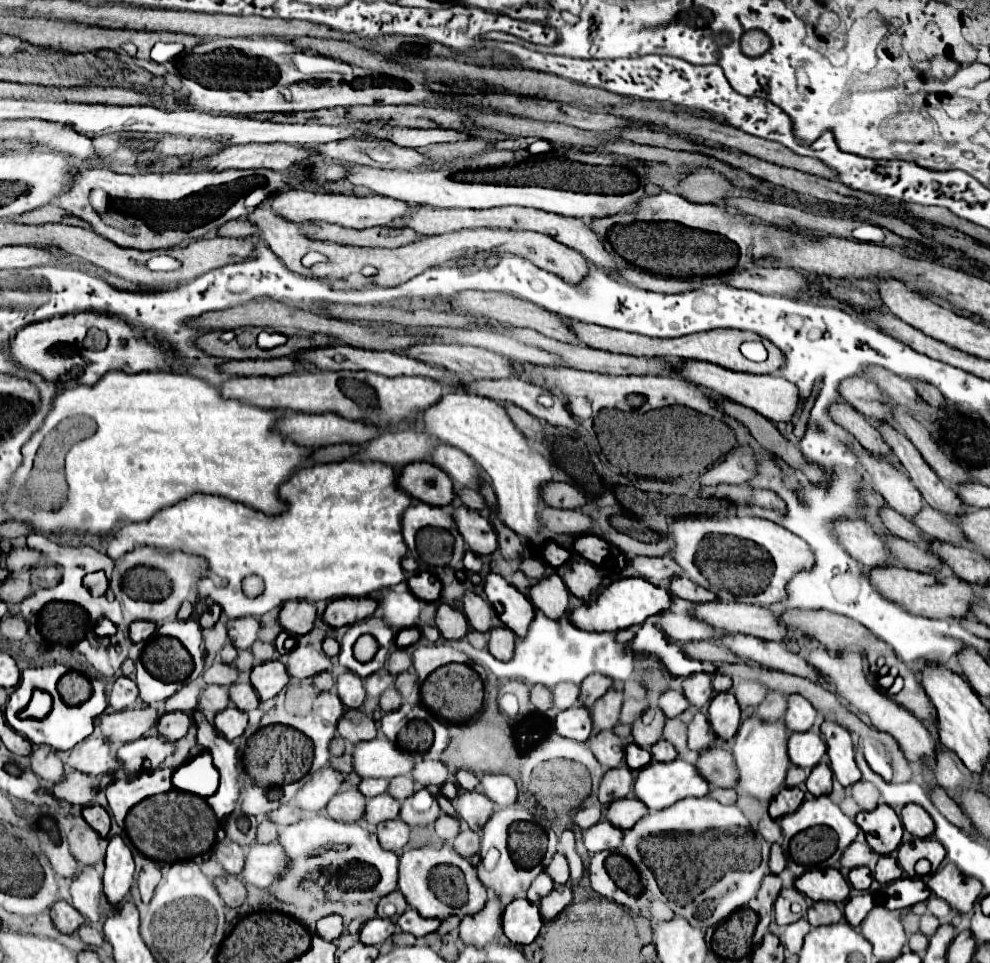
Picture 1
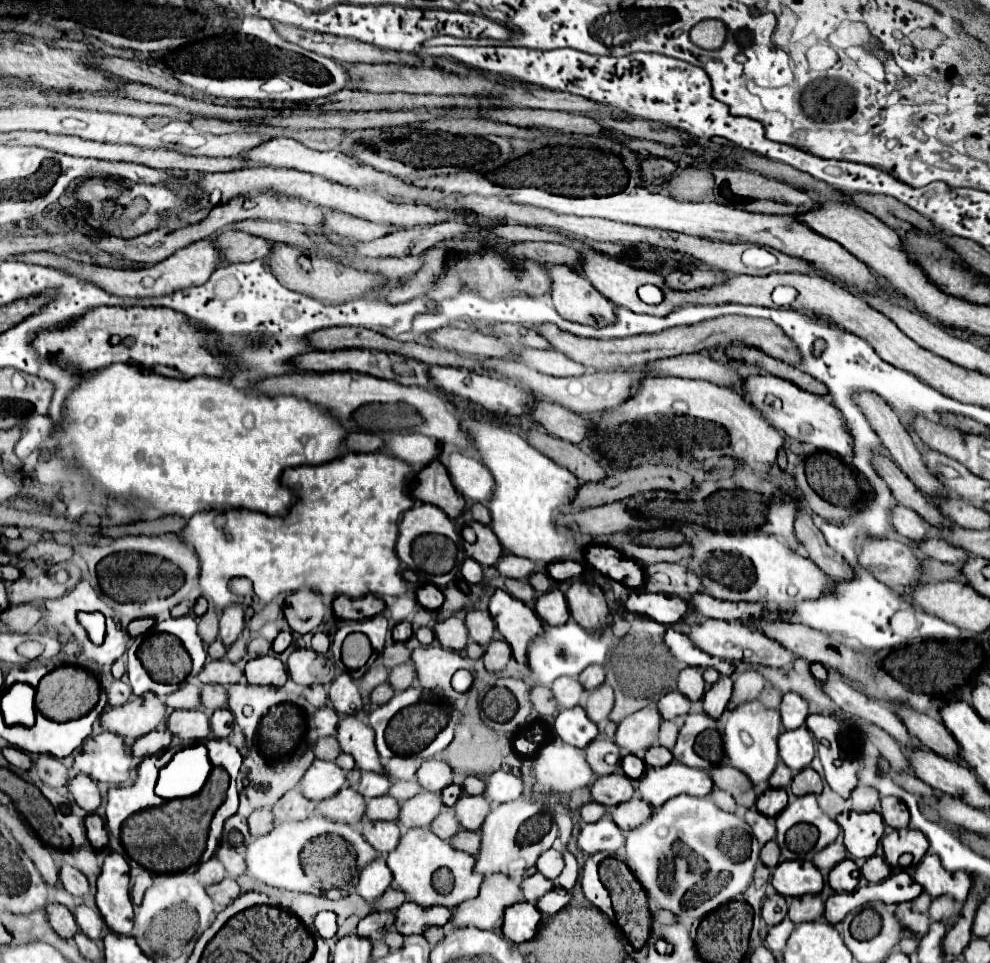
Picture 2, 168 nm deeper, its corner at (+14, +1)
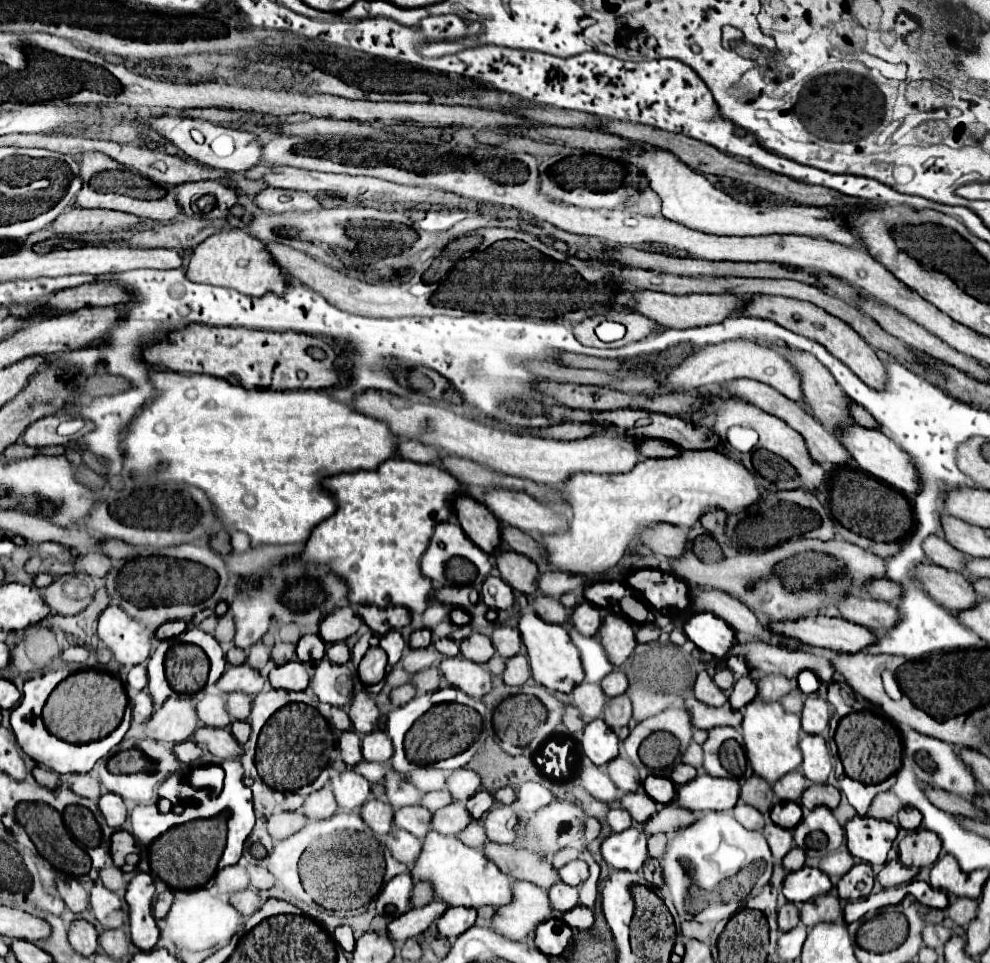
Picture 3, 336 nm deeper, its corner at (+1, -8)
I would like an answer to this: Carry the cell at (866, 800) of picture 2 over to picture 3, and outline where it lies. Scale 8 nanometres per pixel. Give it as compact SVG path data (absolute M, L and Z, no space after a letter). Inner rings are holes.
M885 791L873 799L873 805L869 807L869 815L875 819L889 819L891 821L901 811L901 807L903 807L901 801L891 791Z

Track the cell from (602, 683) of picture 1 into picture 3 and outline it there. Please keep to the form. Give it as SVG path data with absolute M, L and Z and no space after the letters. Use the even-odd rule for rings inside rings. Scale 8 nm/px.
M613 671L601 681L601 687L607 697L617 697L627 691L627 677L623 671Z

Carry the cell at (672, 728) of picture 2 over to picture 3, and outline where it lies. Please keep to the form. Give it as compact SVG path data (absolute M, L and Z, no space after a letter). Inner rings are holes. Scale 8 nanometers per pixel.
M691 741L691 743L687 745L687 749L685 749L685 751L679 755L679 759L681 759L681 763L693 765L693 767L697 769L697 773L699 773L699 771L703 771L703 769L701 769L701 761L703 761L701 745L697 745L695 741Z

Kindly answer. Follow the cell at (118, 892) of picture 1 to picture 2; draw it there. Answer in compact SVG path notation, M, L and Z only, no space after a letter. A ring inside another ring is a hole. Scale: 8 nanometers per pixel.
M108 854L104 860L102 874L98 878L96 892L96 904L100 908L102 918L106 920L112 932L122 936L128 936L134 926L128 872L130 866L120 854Z

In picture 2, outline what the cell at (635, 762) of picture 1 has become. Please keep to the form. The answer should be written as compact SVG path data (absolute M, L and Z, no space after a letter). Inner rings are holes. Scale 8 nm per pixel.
M632 754L626 756L626 758L622 760L622 768L624 768L626 776L632 778L632 780L638 780L638 778L642 776L642 772L646 772L646 764L644 764L644 760L640 760L640 758L632 756Z

